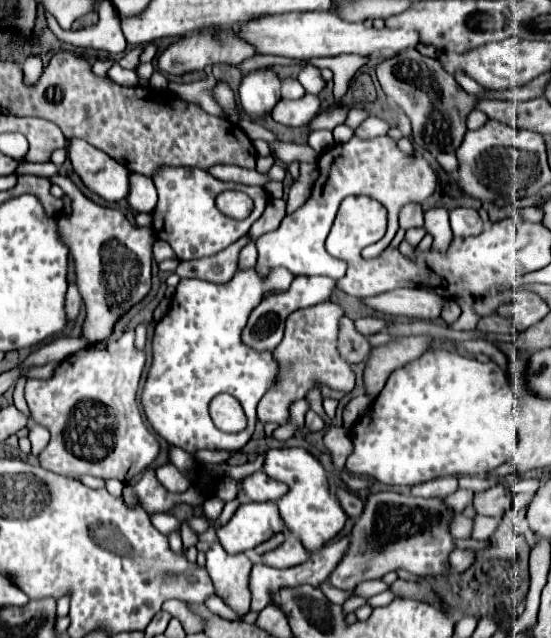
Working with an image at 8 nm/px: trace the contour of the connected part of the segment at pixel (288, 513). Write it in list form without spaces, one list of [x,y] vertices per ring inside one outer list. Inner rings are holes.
[[[301,447],[269,449],[263,453],[263,459],[265,459],[263,461],[265,473],[289,485],[289,493],[277,501],[277,509],[283,519],[283,525],[287,527],[289,533],[299,537],[299,541],[303,543],[307,551],[321,549],[327,541],[331,541],[343,529],[347,521],[345,511],[341,511],[337,499],[329,491],[329,481],[327,481],[323,465]]]

